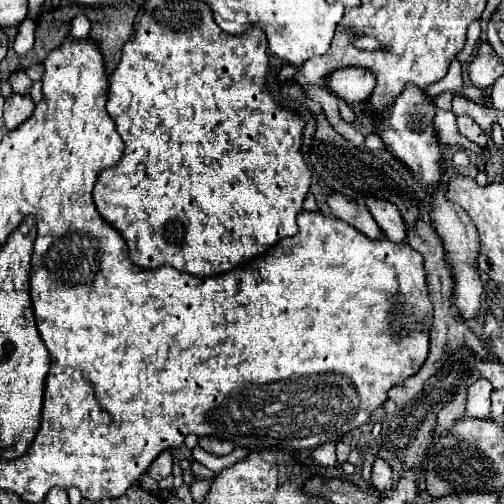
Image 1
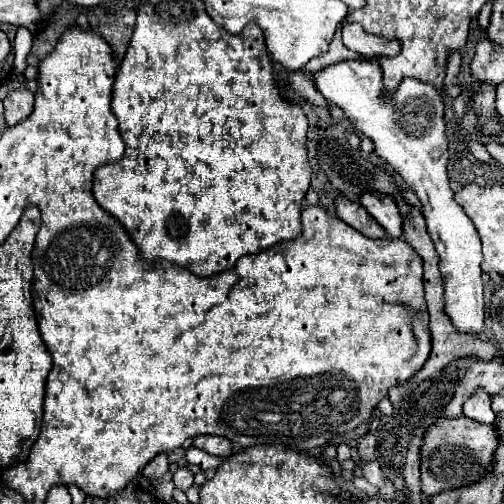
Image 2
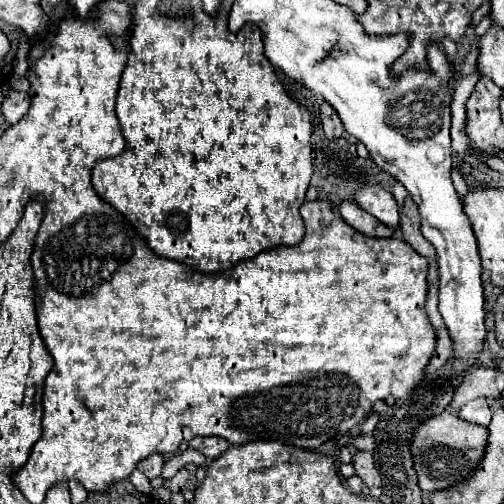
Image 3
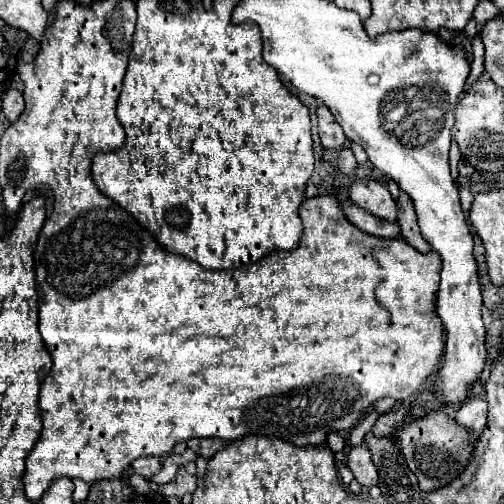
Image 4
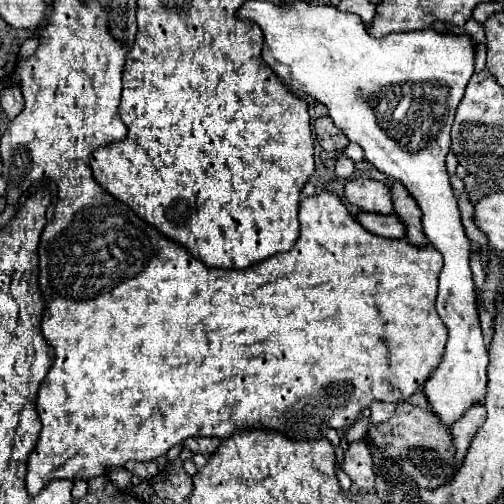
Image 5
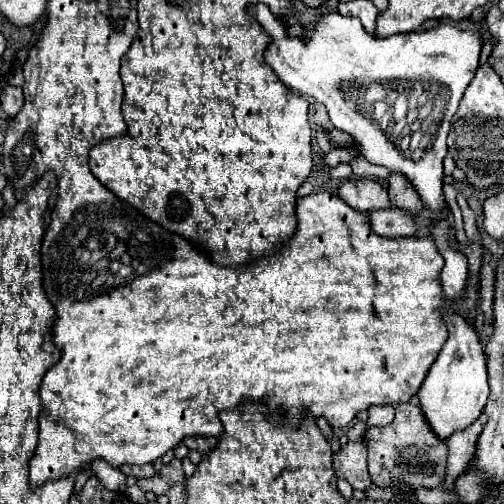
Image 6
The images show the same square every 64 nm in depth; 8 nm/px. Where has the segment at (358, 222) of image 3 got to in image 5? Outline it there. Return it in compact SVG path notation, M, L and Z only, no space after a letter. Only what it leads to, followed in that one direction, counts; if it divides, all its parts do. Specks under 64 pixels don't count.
M362 212L356 216L358 222L362 222L362 226L382 238L404 238L406 236L406 228L402 224L402 220L396 214L384 216L384 214L374 214L374 212Z

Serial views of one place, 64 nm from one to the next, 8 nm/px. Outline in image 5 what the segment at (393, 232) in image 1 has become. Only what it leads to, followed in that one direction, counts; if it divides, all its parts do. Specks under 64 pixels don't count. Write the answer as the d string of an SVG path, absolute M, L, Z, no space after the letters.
M358 178L350 180L344 186L346 200L356 206L362 212L380 212L380 214L392 214L392 200L390 190L372 178Z

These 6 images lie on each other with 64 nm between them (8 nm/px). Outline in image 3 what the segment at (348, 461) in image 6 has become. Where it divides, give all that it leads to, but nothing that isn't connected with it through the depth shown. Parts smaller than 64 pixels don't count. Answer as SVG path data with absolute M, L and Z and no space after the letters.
M356 452L356 454L352 456L352 466L354 466L354 470L356 470L356 476L362 478L362 482L364 482L368 488L382 484L380 472L378 472L376 466L374 466L372 452Z

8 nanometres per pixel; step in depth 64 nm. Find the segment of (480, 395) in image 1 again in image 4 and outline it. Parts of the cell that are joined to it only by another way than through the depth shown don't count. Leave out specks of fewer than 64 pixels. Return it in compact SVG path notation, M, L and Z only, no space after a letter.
M474 398L474 400L468 400L468 402L456 412L454 420L456 420L460 426L468 428L468 430L470 430L470 436L476 438L476 436L480 436L484 424L486 424L486 414L488 414L488 412L486 412L486 402Z

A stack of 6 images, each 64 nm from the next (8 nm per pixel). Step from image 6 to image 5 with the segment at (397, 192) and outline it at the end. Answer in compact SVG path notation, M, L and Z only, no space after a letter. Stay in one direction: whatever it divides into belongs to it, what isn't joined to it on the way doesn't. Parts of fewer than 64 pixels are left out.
M394 180L392 184L392 204L394 204L394 212L400 216L400 220L404 220L404 226L408 228L408 240L412 244L426 244L426 236L422 232L422 210L416 204L416 200L410 196L410 192L404 188L402 182Z

